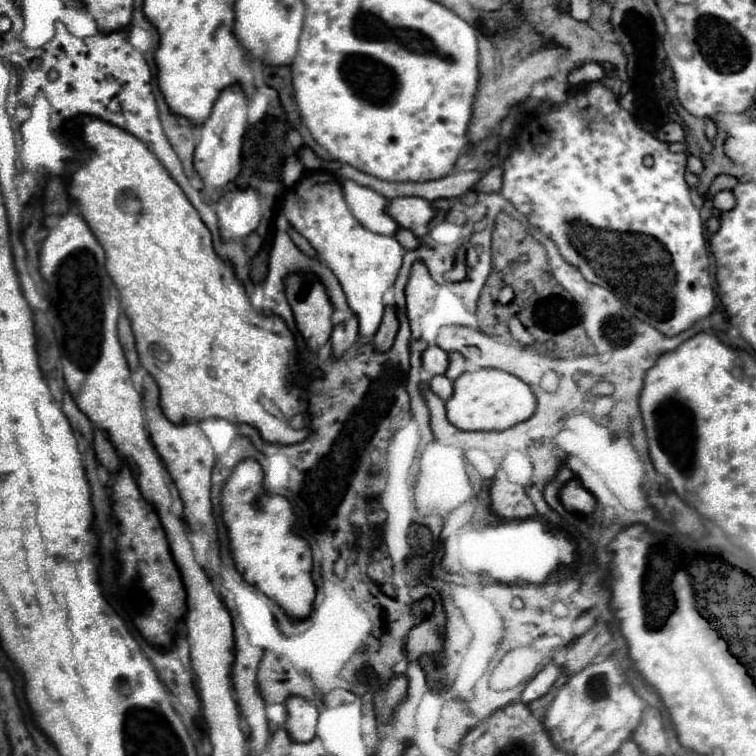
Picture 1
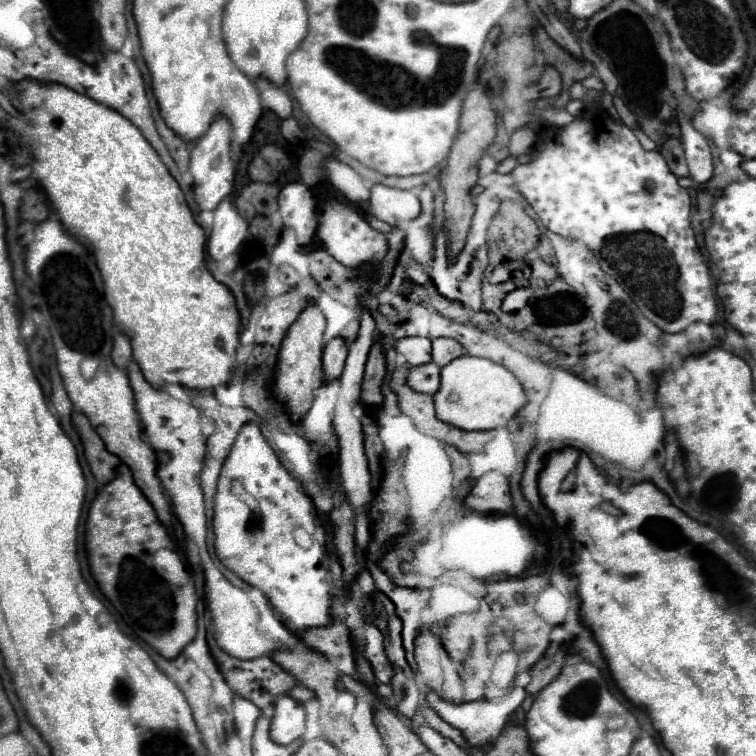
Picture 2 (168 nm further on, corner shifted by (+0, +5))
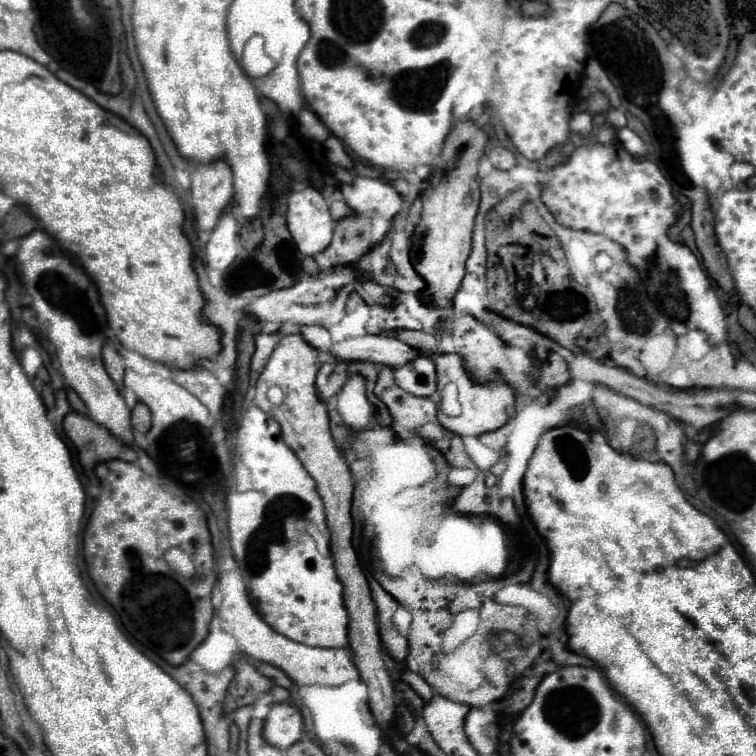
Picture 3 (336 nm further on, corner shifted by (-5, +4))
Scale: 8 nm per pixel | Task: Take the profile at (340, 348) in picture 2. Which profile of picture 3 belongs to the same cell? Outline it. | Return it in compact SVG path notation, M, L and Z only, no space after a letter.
M338 361L338 363L326 363L318 369L318 375L316 375L316 389L318 389L318 395L324 403L328 403L330 397L334 397L340 387L346 383L348 379L348 365L344 361Z

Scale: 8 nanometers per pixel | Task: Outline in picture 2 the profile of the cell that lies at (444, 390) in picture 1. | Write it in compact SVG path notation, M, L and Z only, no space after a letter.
M433 362L423 364L423 366L415 366L409 372L407 384L415 390L415 392L423 392L423 394L435 394L439 390L439 372L441 368Z

